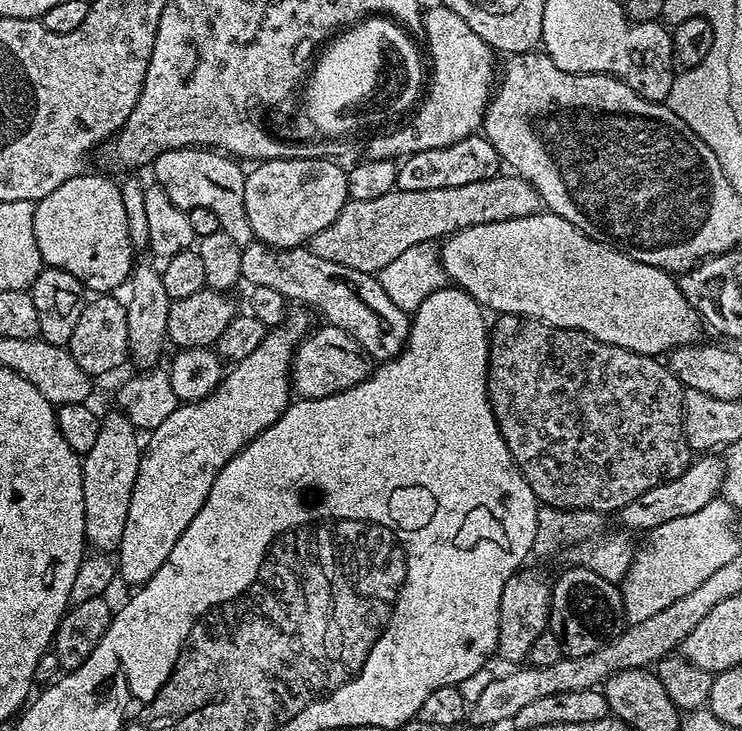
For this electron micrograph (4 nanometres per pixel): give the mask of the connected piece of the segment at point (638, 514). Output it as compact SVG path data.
M704 454L693 459L688 469L678 478L670 482L662 482L654 486L654 490L646 490L646 494L638 494L634 502L626 502L618 513L618 519L625 524L625 529L641 528L641 533L647 534L652 528L674 518L686 518L686 514L694 514L702 510L710 501L720 496L720 487L724 477L724 461L719 455Z

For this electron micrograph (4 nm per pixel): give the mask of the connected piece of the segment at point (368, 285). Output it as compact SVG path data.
M253 242L240 249L240 254L240 279L244 284L248 283L252 288L271 286L284 296L285 301L309 304L328 319L325 321L331 327L357 340L373 361L392 360L408 341L409 313L390 302L390 294L382 290L373 273L350 270L350 266L341 264L328 264L326 258L318 258L304 246L276 248L272 244Z

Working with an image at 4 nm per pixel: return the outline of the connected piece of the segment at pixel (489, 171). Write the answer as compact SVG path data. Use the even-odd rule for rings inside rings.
M473 134L434 150L414 152L399 161L396 188L399 190L442 190L446 186L466 186L466 182L482 182L501 171L502 161L494 146L482 134Z

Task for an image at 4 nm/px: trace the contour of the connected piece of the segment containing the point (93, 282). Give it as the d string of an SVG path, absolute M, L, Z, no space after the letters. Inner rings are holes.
M81 174L62 182L54 194L42 198L36 204L34 214L34 238L41 261L49 268L61 268L78 278L92 294L112 294L120 283L131 277L134 267L134 247L126 230L126 215L121 185L104 176Z

